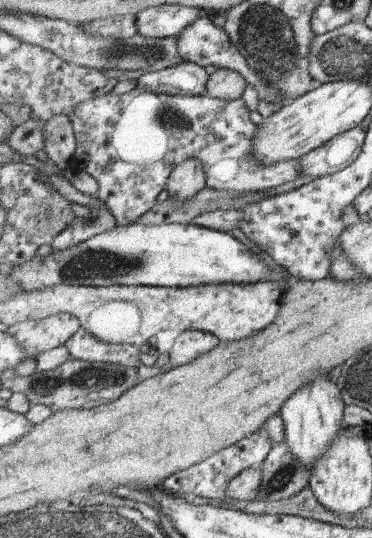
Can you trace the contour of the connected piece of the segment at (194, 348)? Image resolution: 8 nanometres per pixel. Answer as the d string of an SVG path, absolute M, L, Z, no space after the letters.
M187 331L176 337L169 352L169 363L173 368L194 363L195 359L214 351L222 340L211 333Z

